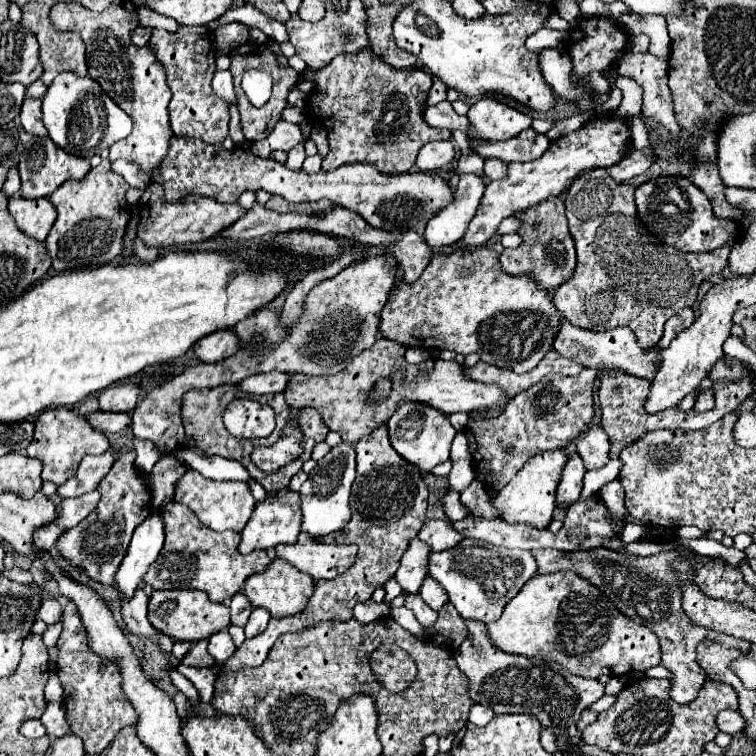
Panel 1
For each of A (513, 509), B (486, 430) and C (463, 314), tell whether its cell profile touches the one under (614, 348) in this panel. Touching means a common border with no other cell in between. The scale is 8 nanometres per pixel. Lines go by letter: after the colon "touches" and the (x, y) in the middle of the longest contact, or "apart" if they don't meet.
A: apart
B: touches (592, 368)
C: touches (557, 334)

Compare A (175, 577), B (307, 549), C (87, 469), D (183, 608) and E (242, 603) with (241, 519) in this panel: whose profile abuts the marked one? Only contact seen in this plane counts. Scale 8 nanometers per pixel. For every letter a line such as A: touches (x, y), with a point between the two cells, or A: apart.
A: touches (201, 520)
B: apart
C: apart
D: apart
E: apart

